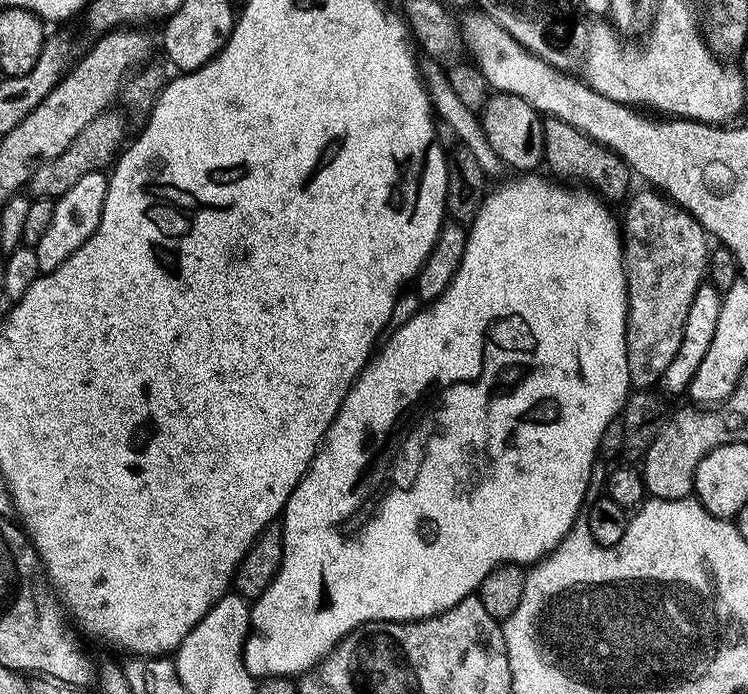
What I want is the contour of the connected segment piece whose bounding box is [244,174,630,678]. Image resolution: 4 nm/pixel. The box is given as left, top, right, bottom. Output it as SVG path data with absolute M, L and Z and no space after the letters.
M520 174L515 177L517 180L505 179L503 181L505 184L501 188L496 188L493 192L491 189L485 195L478 214L472 219L472 223L468 228L466 254L462 254L462 266L458 266L458 274L454 274L454 282L450 282L450 286L446 286L446 290L437 300L431 301L423 310L418 310L414 313L404 325L391 333L392 337L389 335L379 345L378 351L371 357L370 362L364 365L364 369L362 369L356 381L352 384L352 388L346 394L346 398L342 402L334 422L328 428L328 433L324 435L320 447L316 450L316 457L312 459L312 467L309 468L308 473L298 482L294 494L290 494L290 498L284 507L282 513L282 521L284 520L284 524L282 523L284 557L280 563L279 570L276 571L276 577L268 584L268 589L261 596L255 597L254 603L250 608L252 627L248 634L248 641L244 644L244 665L252 677L299 677L299 672L304 672L307 668L315 669L320 661L336 647L336 643L343 636L349 636L361 624L369 624L372 620L424 620L427 616L437 616L440 612L450 610L450 606L462 602L462 598L473 595L479 589L482 578L486 578L488 574L493 572L494 569L499 568L500 565L513 563L521 566L531 566L537 560L544 559L549 552L553 552L564 541L566 534L576 524L586 504L584 495L587 494L588 483L592 480L592 463L596 460L596 454L598 455L601 451L600 440L603 438L603 432L610 426L612 420L617 419L621 415L619 413L620 407L623 406L628 392L630 393L628 363L626 362L628 283L624 273L624 245L622 243L622 228L618 223L617 217L616 220L612 217L612 212L608 209L611 207L595 191L585 190L580 186L565 186L563 183L553 182L551 179L548 179L549 181L543 180L542 177L536 175L540 174Z

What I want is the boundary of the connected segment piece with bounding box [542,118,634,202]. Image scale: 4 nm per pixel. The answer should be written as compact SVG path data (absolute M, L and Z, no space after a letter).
M545 119L542 127L544 129L544 160L552 167L553 177L564 182L579 182L595 190L608 202L620 199L623 201L629 195L628 183L634 180L634 176L628 163L621 156L615 156L609 148L597 144L585 132L563 120Z

